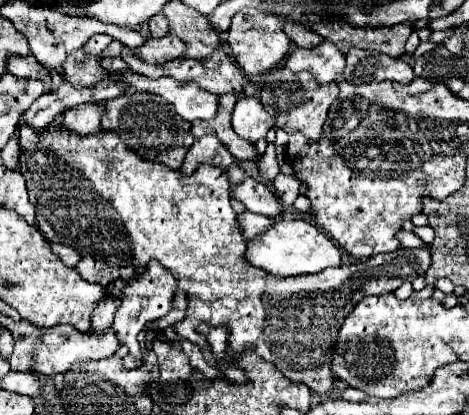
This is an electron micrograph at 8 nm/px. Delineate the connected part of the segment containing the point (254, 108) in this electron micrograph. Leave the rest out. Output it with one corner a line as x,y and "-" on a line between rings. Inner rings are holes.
242,96
232,112
232,128
240,138
256,144
258,140
266,138
270,128
274,128
274,118
266,114
258,98

